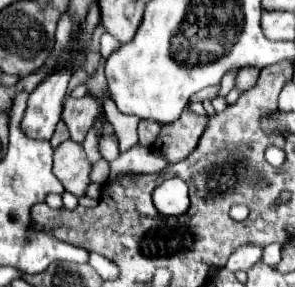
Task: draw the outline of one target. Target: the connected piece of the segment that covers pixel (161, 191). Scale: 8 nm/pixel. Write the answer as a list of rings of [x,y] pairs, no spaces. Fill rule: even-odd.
[[[169,178],[153,190],[153,204],[165,216],[179,216],[189,208],[187,184],[181,178]]]

